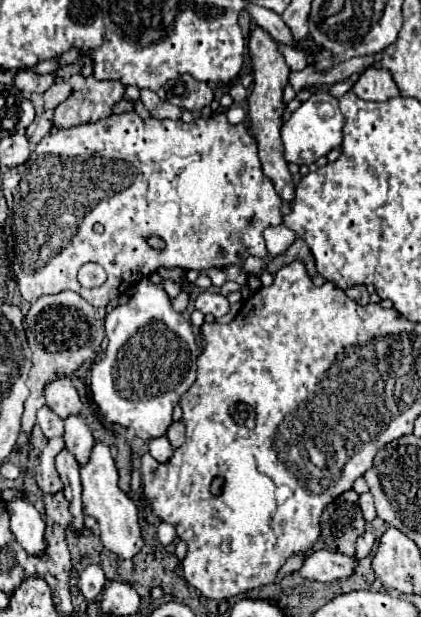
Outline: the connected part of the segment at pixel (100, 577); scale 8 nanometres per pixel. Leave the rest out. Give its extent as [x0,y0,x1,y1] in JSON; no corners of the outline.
[79,564,105,600]

